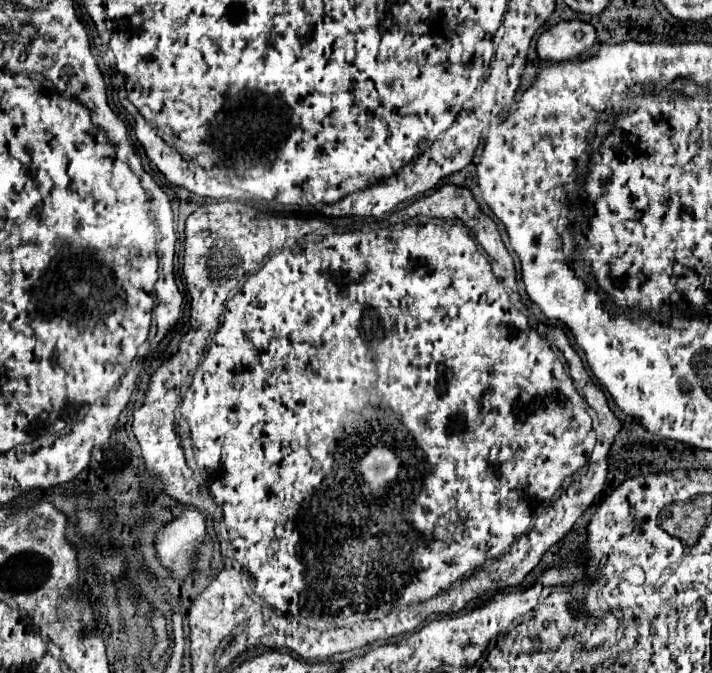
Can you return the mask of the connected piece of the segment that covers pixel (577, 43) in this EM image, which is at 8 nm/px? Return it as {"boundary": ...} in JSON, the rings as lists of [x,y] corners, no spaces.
{"boundary":[[[562,20],[540,34],[538,56],[544,60],[566,60],[586,50],[596,38],[592,24],[582,20]]]}

